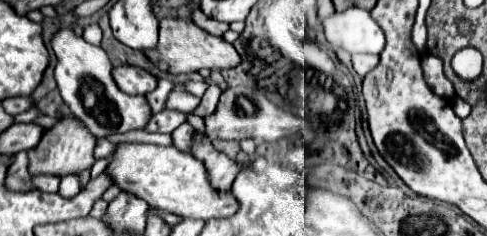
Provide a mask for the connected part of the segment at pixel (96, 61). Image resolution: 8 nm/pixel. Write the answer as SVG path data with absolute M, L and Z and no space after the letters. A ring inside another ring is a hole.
M61 29L53 37L51 47L57 55L55 81L61 97L69 105L71 113L83 121L97 139L113 133L127 133L131 129L145 129L153 115L147 99L143 95L133 97L119 91L111 79L111 61L101 47L87 43L83 37L77 37L71 29Z

